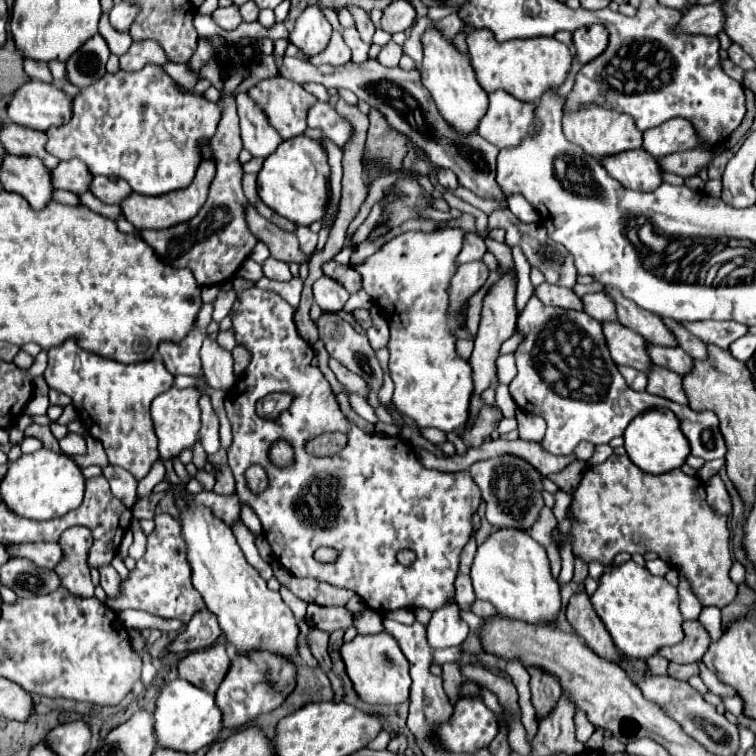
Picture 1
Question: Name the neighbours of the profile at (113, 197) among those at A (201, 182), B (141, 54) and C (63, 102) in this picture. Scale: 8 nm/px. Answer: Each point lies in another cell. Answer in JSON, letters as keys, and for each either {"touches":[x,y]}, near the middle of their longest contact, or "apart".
{"A":{"touches":[124,197]},"B":"apart","C":"apart"}

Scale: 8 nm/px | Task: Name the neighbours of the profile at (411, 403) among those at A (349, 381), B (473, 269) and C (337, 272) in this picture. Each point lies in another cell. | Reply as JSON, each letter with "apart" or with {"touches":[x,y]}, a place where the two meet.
{"A":"apart","B":{"touches":[450,285]},"C":{"touches":[359,275]}}

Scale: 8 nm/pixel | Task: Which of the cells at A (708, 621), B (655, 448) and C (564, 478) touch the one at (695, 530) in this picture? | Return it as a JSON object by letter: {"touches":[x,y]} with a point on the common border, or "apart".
{"A":{"touches":[714,606]},"B":{"touches":[649,472]},"C":{"touches":[579,480]}}

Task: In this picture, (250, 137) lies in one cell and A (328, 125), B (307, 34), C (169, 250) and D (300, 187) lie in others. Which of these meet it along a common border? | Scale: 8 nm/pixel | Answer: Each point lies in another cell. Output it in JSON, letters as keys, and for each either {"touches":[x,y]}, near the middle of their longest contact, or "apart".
{"A":"apart","B":"apart","C":{"touches":[239,123]},"D":{"touches":[274,151]}}

